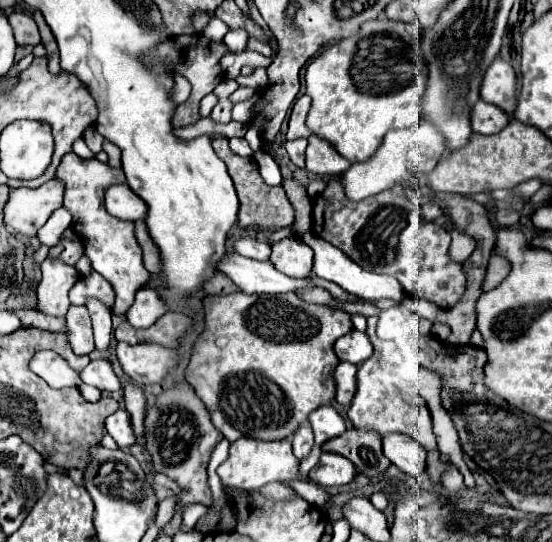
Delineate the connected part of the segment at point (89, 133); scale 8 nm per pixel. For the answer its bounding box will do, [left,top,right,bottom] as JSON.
[83,127,103,155]

